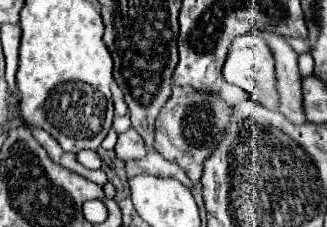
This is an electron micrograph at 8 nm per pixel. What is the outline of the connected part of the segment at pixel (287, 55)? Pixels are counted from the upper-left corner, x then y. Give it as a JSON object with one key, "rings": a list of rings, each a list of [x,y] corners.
{"rings":[[[256,28],[252,30],[252,34],[260,36],[268,44],[276,60],[276,88],[280,94],[278,112],[282,112],[294,124],[306,122],[302,114],[302,92],[300,92],[302,76],[298,72],[298,54],[292,50],[292,46],[286,42],[284,36]]]}

